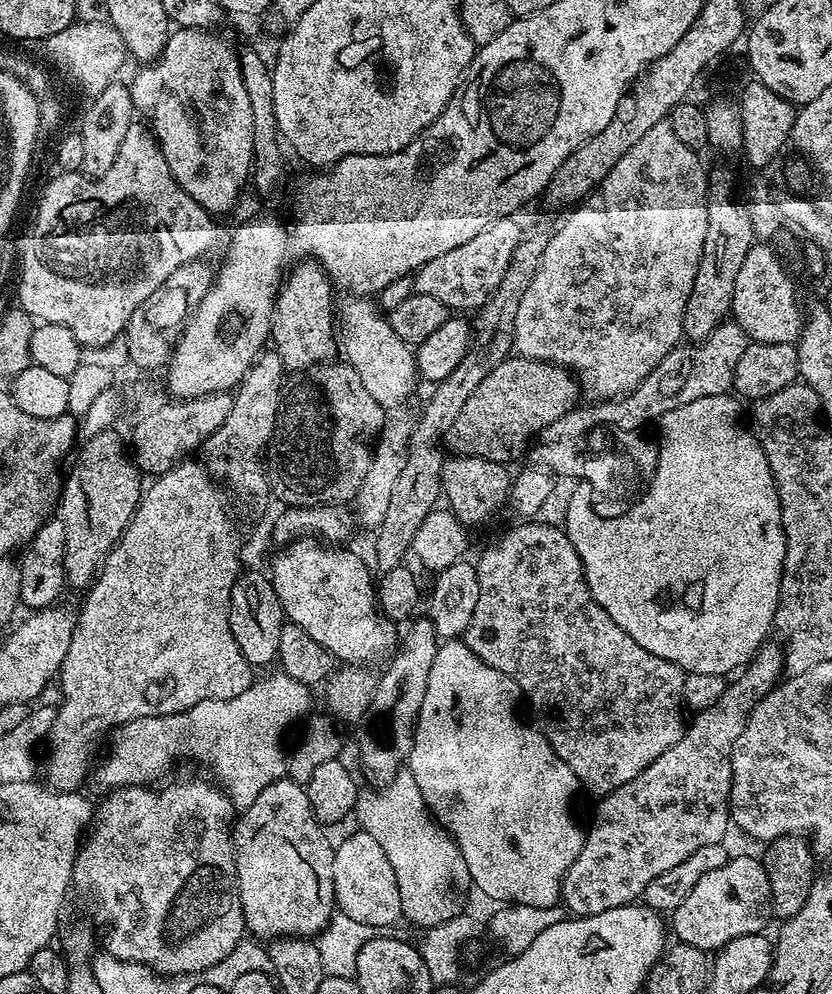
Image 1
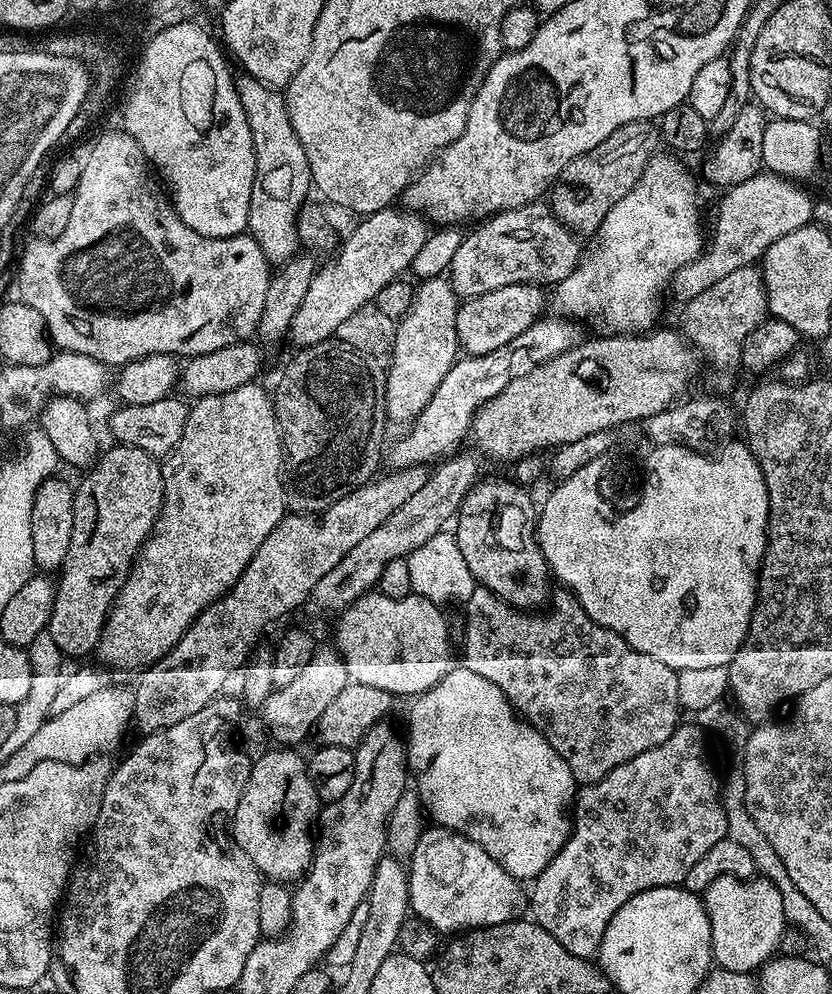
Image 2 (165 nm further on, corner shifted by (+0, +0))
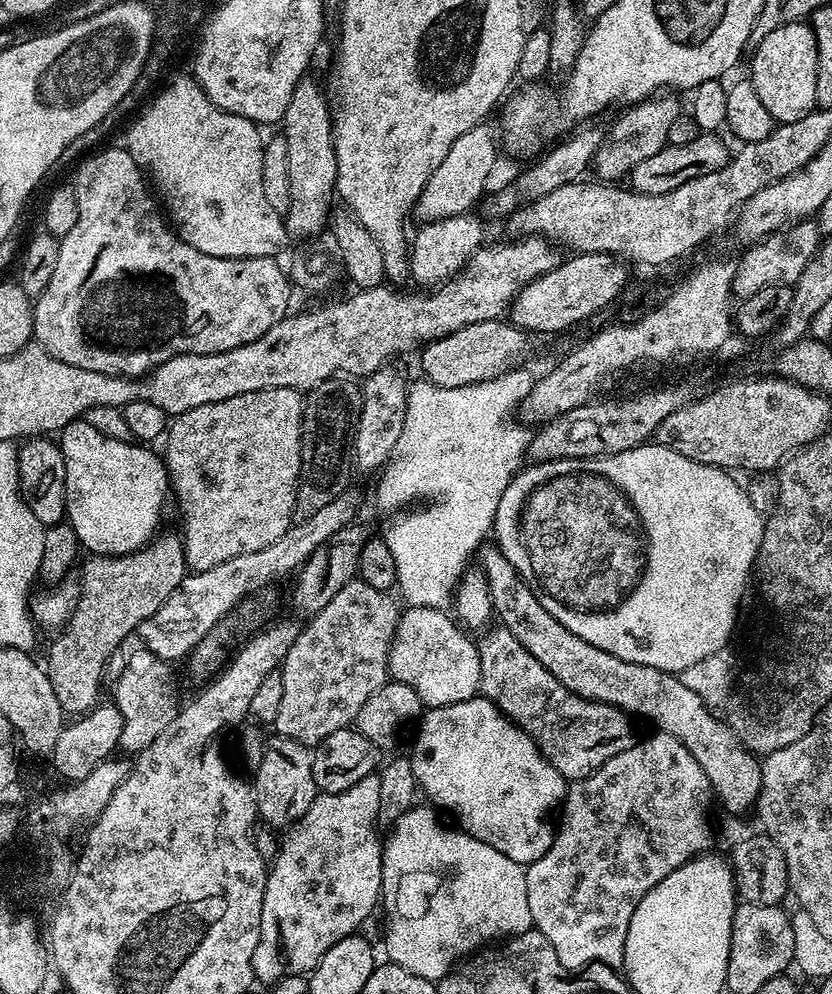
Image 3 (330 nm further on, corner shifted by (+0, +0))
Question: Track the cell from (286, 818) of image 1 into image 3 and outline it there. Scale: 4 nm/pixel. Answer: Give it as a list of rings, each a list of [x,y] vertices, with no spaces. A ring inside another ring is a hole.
[[[275,739],[267,741],[261,765],[254,773],[256,810],[265,825],[291,826],[302,818],[302,814],[306,814],[306,810],[310,810],[314,798],[318,795],[312,769],[312,752],[297,740]]]

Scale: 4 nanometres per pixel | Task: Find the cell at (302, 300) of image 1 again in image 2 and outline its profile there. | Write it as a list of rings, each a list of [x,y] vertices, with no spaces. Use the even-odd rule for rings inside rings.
[[[240,74],[235,81],[242,110],[246,110],[246,122],[250,122],[250,138],[256,155],[256,177],[250,190],[247,231],[256,239],[258,246],[262,246],[262,254],[269,265],[279,266],[297,255],[301,247],[296,214],[309,199],[308,191],[313,191],[312,171],[306,150],[302,150],[302,142],[298,142],[298,134],[294,134],[285,97],[253,76]]]

